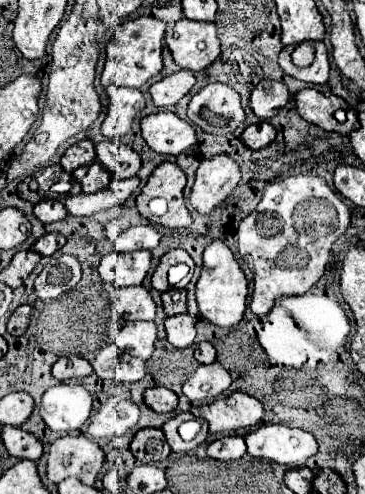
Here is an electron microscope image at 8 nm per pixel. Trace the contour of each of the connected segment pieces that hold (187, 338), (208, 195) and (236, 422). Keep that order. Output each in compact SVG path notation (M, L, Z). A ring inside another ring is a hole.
M173 315L165 319L165 331L167 331L167 341L173 347L185 349L195 341L195 321L191 315Z
M215 155L199 165L189 201L201 215L211 213L221 205L241 179L239 165L229 155Z
M235 391L227 399L217 399L201 407L191 407L191 413L205 419L209 423L209 433L215 435L257 425L263 417L263 405L251 395Z

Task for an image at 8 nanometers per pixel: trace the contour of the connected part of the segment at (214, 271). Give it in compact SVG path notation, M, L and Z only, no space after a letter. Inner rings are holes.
M215 239L211 245L207 245L207 249L203 253L203 269L201 269L201 277L197 281L199 313L213 325L231 327L243 319L245 303L247 303L247 279L245 279L243 271L239 269L231 249L223 241Z

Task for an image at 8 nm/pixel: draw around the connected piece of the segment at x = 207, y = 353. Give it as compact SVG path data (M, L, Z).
M199 343L195 347L195 359L199 363L215 363L215 347L211 343Z

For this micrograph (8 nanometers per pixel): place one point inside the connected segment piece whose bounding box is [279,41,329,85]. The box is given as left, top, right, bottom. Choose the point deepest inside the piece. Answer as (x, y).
(318, 72)

